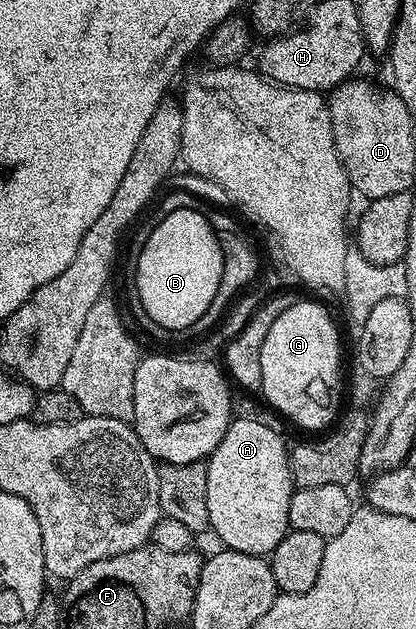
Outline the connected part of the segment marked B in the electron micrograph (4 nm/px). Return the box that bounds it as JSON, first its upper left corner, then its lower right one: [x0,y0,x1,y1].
[136,210,222,328]

